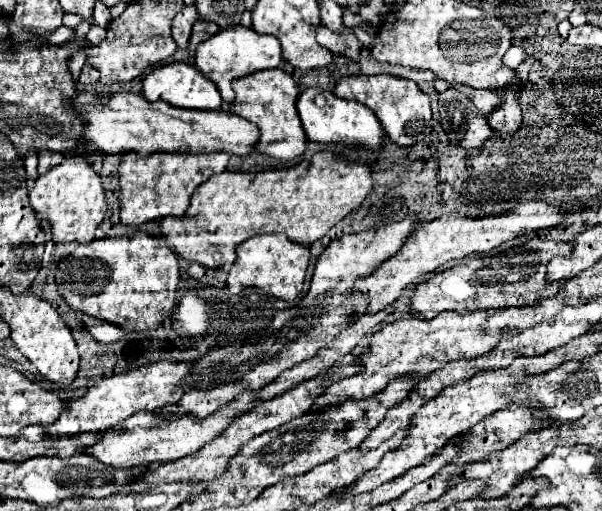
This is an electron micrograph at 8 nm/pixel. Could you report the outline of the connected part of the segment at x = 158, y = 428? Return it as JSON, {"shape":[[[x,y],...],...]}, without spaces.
{"shape":[[[243,391],[229,407],[223,407],[217,411],[217,415],[209,415],[209,419],[203,419],[197,423],[197,419],[189,419],[189,415],[177,417],[177,419],[165,419],[157,413],[137,413],[131,415],[129,419],[109,427],[103,431],[103,439],[97,441],[91,447],[81,449],[81,453],[93,455],[99,463],[113,467],[113,469],[139,469],[149,467],[149,465],[159,465],[159,463],[171,463],[175,459],[181,459],[193,451],[199,451],[205,443],[215,439],[229,423],[241,415],[241,411],[249,411],[253,403],[253,391]]]}

